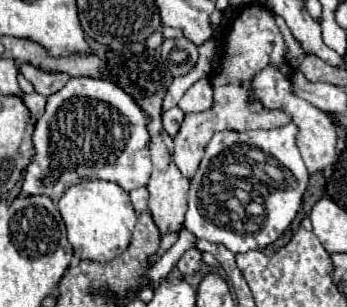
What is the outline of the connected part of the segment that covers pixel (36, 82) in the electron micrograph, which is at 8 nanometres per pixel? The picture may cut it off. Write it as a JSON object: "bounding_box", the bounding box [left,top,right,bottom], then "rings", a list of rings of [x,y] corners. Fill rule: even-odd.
{"bounding_box":[21,63,71,95],"rings":[[[21,63],[21,75],[25,79],[29,79],[35,87],[37,93],[41,95],[53,95],[57,93],[59,89],[65,87],[65,83],[71,79],[69,73],[49,73],[49,71],[43,71],[31,63]]]}

